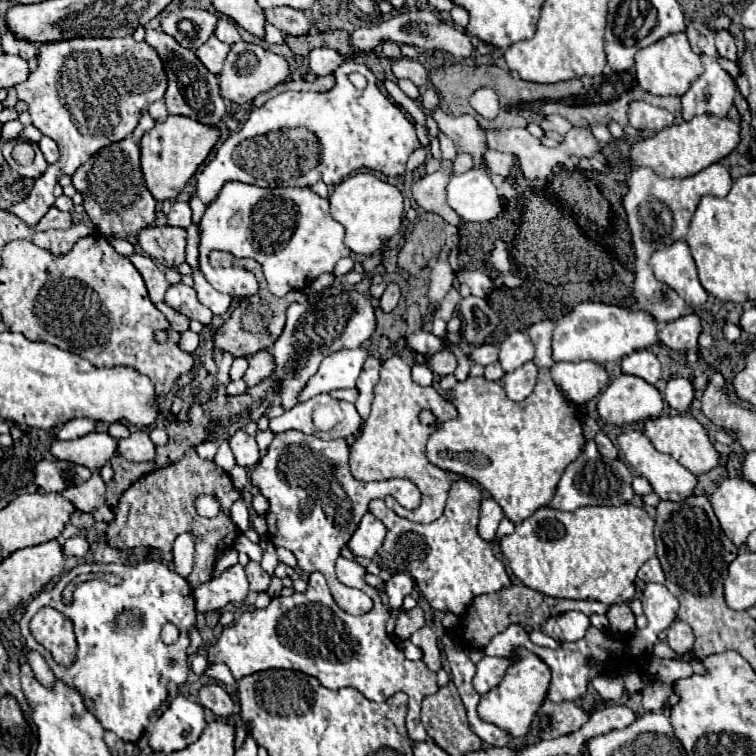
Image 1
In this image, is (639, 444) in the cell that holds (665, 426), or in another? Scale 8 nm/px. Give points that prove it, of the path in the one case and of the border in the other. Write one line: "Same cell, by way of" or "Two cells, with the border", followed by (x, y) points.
Two cells, with the border (641, 427), (652, 442), (652, 445), (660, 453), (671, 455), (682, 467), (698, 476)

